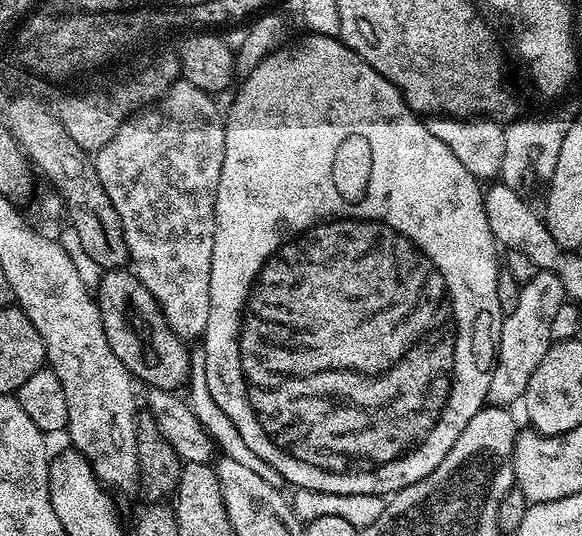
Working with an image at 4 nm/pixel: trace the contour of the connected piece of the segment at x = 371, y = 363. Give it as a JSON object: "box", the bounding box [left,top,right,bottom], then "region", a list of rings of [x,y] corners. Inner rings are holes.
{"box":[201,35,505,495],"region":[[[307,35],[304,41],[296,45],[280,47],[269,54],[262,63],[241,81],[239,94],[231,105],[231,110],[226,110],[223,134],[225,135],[225,153],[221,163],[221,175],[217,183],[217,195],[215,196],[215,230],[213,231],[213,263],[209,271],[209,323],[205,327],[201,344],[201,356],[205,363],[205,377],[209,379],[209,391],[213,399],[225,415],[233,421],[233,427],[237,427],[241,439],[245,439],[249,451],[261,459],[268,470],[280,473],[285,480],[295,489],[308,489],[309,491],[325,491],[333,495],[394,495],[425,479],[425,475],[432,473],[449,455],[453,443],[457,443],[457,435],[465,431],[465,423],[477,415],[477,411],[488,404],[487,392],[489,391],[489,379],[495,366],[495,351],[499,339],[499,328],[503,326],[505,314],[501,311],[501,303],[497,303],[497,279],[501,272],[501,253],[497,248],[494,235],[489,231],[489,219],[485,219],[485,207],[482,196],[475,197],[475,185],[477,178],[469,175],[465,167],[461,167],[457,155],[441,143],[441,139],[433,139],[429,135],[426,124],[406,105],[401,91],[389,83],[369,63],[365,63],[354,51],[344,45],[338,36],[320,37]]]}

